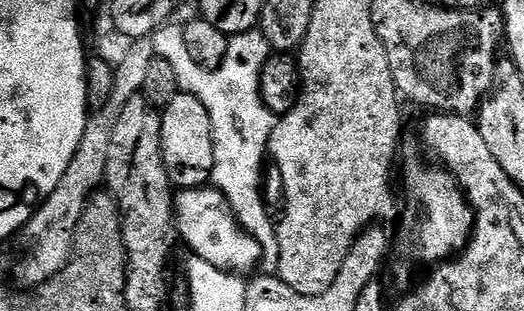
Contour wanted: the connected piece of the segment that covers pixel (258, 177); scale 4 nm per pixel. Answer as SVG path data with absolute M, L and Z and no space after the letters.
M168 23L152 35L153 52L156 56L170 62L171 69L175 70L178 90L184 94L194 95L201 99L208 109L211 117L211 129L213 130L213 148L215 149L215 161L213 162L212 186L223 193L223 197L229 202L229 208L237 218L237 223L257 242L257 248L261 251L261 257L266 268L276 268L279 257L279 241L277 240L277 228L274 220L269 220L270 208L263 198L263 168L267 163L269 138L273 132L275 116L263 105L259 93L259 73L269 59L271 48L265 35L260 30L254 29L243 34L237 34L232 38L231 46L227 51L227 61L218 64L216 69L209 70L201 67L188 56L187 45L183 42L181 27L175 23Z

